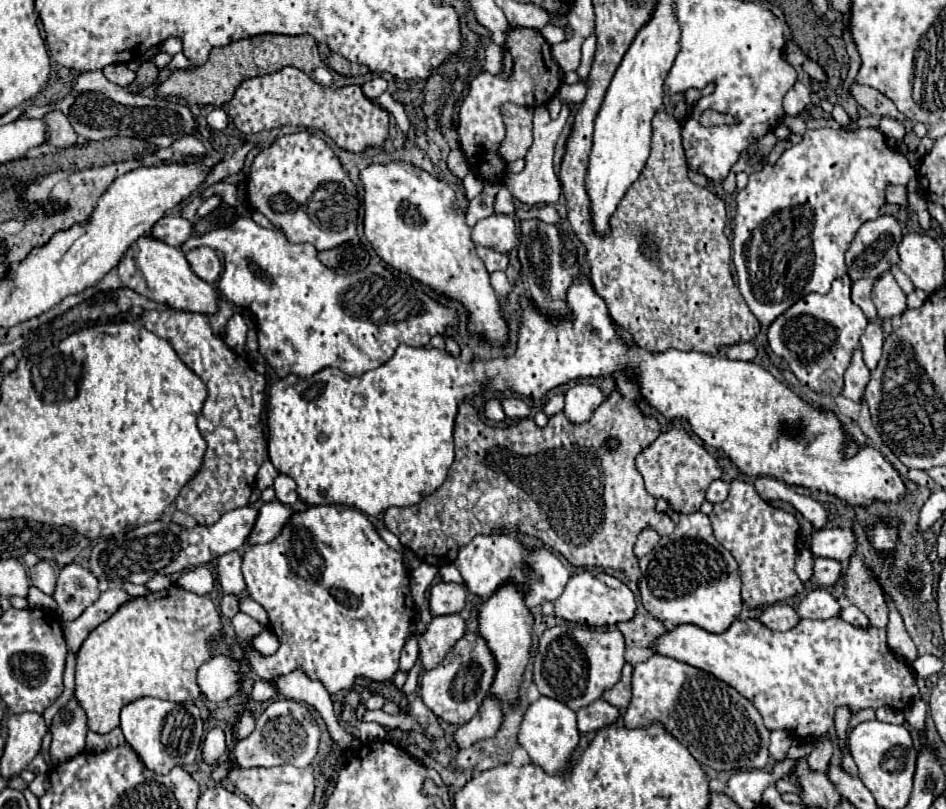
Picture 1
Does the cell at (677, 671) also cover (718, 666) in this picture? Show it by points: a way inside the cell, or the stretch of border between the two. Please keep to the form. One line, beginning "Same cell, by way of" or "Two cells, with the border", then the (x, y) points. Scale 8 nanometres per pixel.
Two cells, with the border (653, 653), (669, 656), (669, 658), (685, 662), (689, 666), (699, 668), (699, 670), (704, 670), (715, 676), (715, 678), (726, 682), (745, 696)

